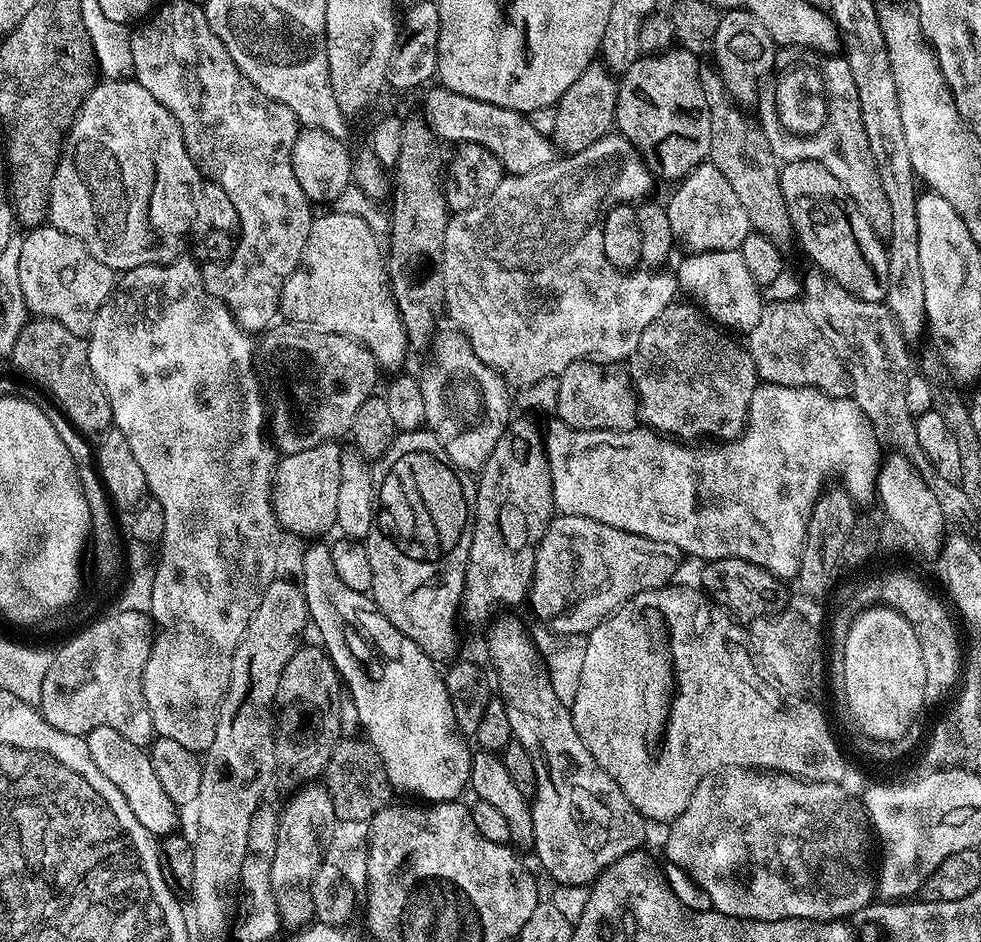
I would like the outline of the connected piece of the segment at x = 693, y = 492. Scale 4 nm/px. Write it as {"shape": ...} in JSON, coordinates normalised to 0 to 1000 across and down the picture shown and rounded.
{"shape":[[[776,407],[769,414],[767,421],[765,423],[765,431],[762,432],[762,441],[760,443],[760,449],[758,451],[758,458],[753,463],[741,468],[731,470],[731,476],[705,476],[709,473],[702,473],[700,470],[694,469],[689,465],[682,465],[660,452],[649,452],[638,456],[637,459],[627,459],[626,456],[589,456],[588,454],[582,454],[577,452],[577,448],[573,448],[570,444],[563,444],[560,448],[559,454],[557,450],[557,479],[559,482],[559,498],[561,499],[561,512],[563,513],[563,523],[565,524],[565,533],[567,534],[567,544],[577,548],[592,548],[593,550],[601,550],[606,554],[614,554],[618,558],[626,558],[630,563],[638,563],[642,567],[650,567],[651,569],[657,569],[659,571],[667,571],[667,575],[683,575],[687,580],[691,580],[694,587],[700,588],[701,586],[705,590],[710,590],[714,597],[721,597],[724,594],[731,594],[732,592],[756,592],[757,594],[764,594],[769,597],[773,601],[777,601],[781,605],[785,605],[787,609],[793,613],[797,618],[804,618],[803,616],[810,617],[815,610],[815,598],[818,597],[818,584],[820,583],[820,571],[824,568],[824,556],[828,553],[828,542],[832,536],[832,531],[836,527],[836,523],[841,521],[842,513],[840,510],[844,510],[847,505],[856,504],[855,513],[864,521],[865,527],[874,536],[885,535],[888,531],[894,530],[893,525],[893,505],[896,503],[899,496],[899,483],[897,484],[897,478],[899,479],[899,471],[894,466],[892,454],[887,451],[884,443],[881,442],[879,434],[874,431],[871,424],[864,420],[847,420],[845,416],[839,416],[836,412],[825,412],[822,408],[780,408]]]}

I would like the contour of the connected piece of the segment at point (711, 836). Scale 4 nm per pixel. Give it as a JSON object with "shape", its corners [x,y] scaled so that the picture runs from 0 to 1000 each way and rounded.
{"shape":[[[770,815],[723,822],[707,839],[699,860],[680,876],[680,916],[699,924],[724,949],[729,967],[753,977],[856,977],[869,972],[890,959],[894,946],[890,923],[885,923],[886,872],[880,857],[856,835],[855,831],[817,828],[802,820]]]}

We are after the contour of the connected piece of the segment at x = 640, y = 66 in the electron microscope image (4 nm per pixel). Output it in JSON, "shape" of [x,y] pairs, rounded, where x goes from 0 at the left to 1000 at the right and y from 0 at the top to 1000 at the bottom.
{"shape":[[[686,49],[676,55],[653,58],[636,73],[628,96],[626,132],[631,143],[637,144],[652,162],[666,188],[678,187],[684,193],[692,192],[719,173],[724,159],[724,117],[714,86],[716,67],[705,55],[708,54],[697,49]]]}

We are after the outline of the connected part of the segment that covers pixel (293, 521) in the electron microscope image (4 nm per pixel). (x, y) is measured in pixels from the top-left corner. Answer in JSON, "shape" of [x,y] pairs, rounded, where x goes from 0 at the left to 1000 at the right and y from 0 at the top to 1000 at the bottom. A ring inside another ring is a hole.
{"shape":[[[343,469],[325,471],[304,482],[286,483],[277,507],[277,539],[281,542],[281,555],[286,562],[299,565],[302,569],[326,571],[329,565],[343,561],[345,546],[345,507],[347,506],[348,472]]]}

